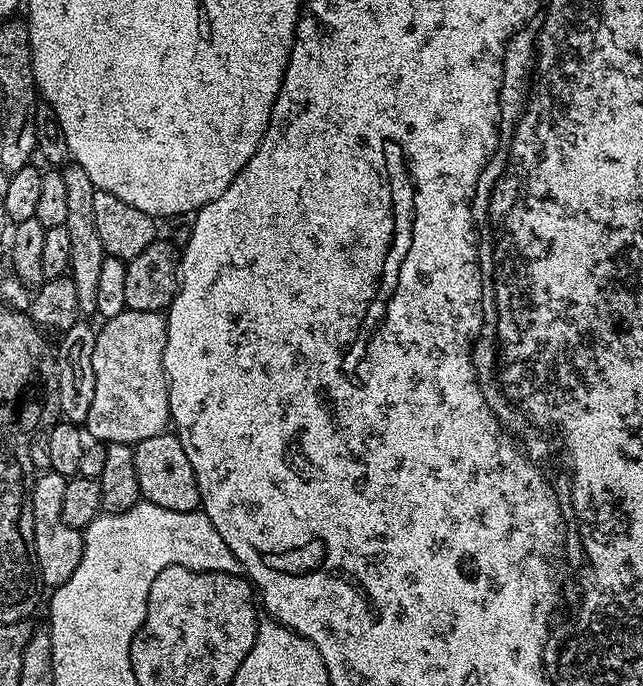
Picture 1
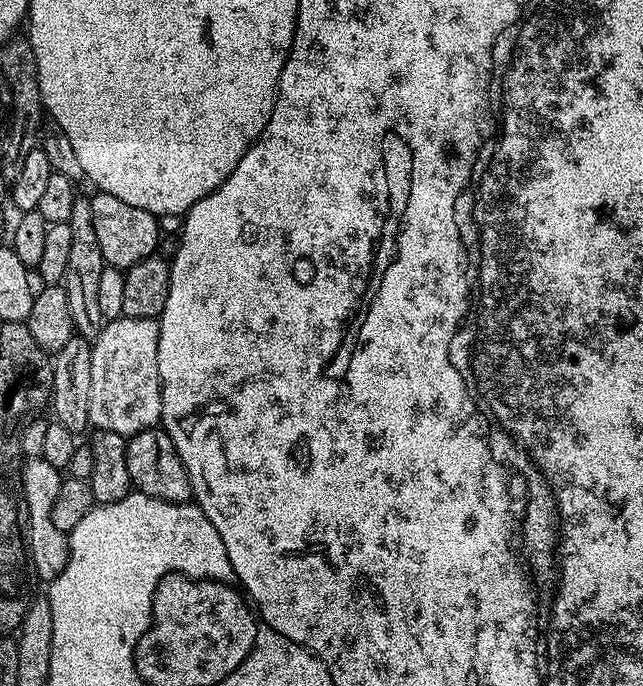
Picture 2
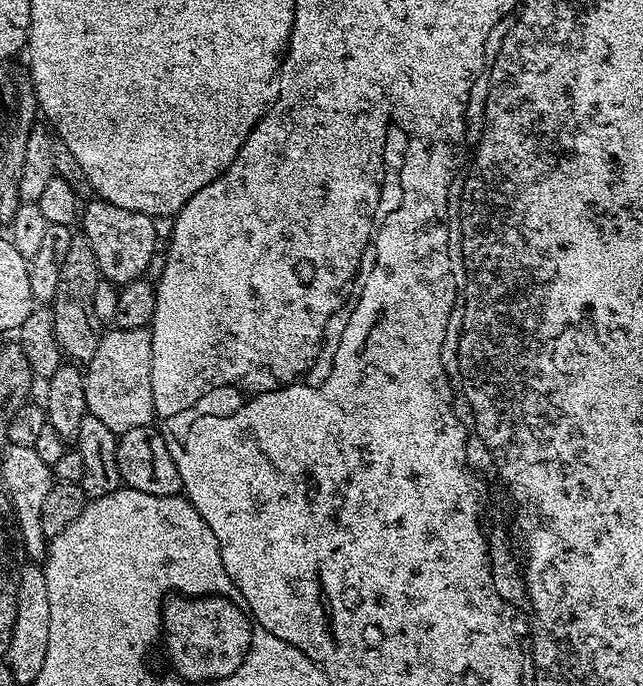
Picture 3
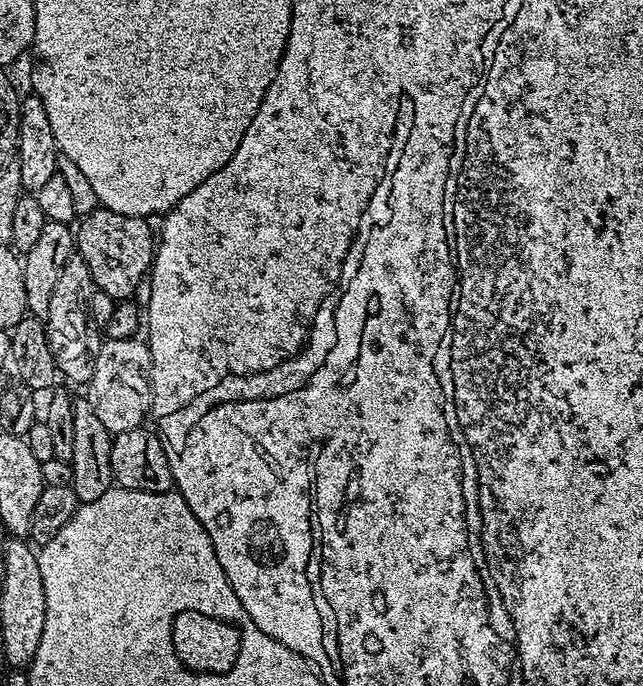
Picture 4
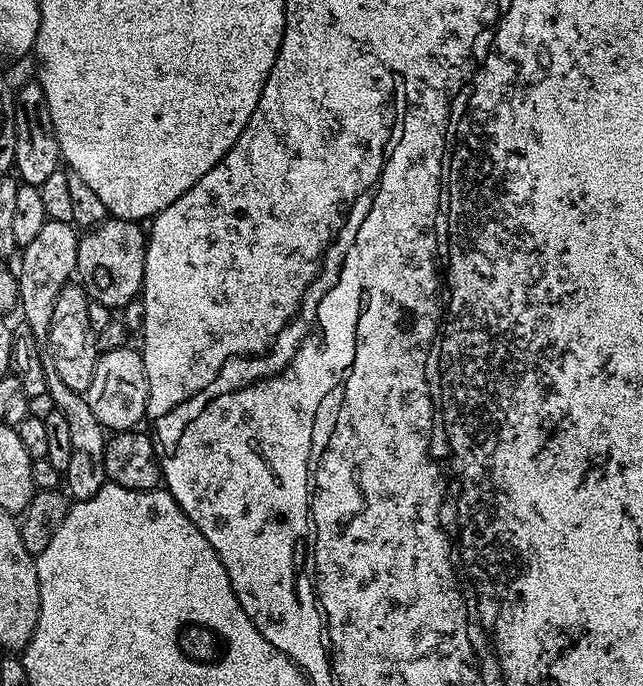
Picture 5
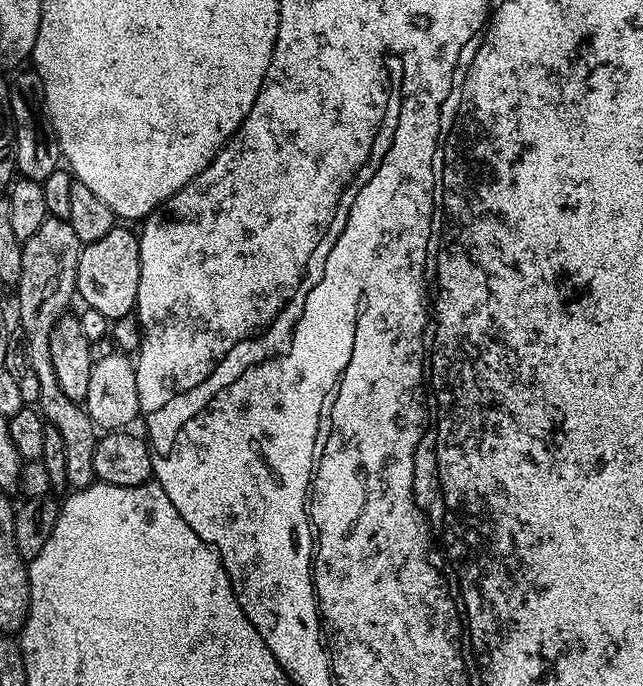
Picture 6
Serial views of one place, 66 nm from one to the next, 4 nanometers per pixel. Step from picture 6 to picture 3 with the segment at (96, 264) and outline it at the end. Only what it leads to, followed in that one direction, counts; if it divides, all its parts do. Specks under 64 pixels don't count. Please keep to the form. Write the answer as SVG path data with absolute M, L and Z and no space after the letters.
M92 198L83 205L82 224L83 220L82 235L90 242L90 250L94 250L97 268L103 279L123 286L145 275L144 271L156 256L157 221L153 217L134 210L122 210L122 206L114 206L114 202Z

